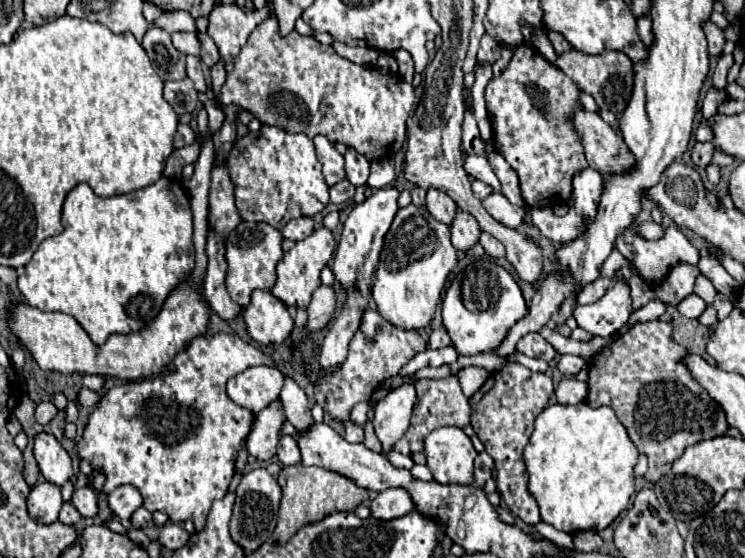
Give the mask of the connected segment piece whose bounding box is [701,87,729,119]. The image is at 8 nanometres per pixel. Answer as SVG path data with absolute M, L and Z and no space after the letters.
M711 87L703 99L703 105L701 105L701 111L703 111L703 119L709 119L711 115L715 115L717 107L721 103L725 103L729 99L729 93L725 89L715 89Z

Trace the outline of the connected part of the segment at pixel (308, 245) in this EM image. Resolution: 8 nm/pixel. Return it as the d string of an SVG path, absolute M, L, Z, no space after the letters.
M317 227L313 235L309 235L303 241L297 241L295 247L285 253L283 261L277 265L277 283L271 289L271 293L277 299L281 299L289 309L307 307L311 301L311 293L321 285L319 273L333 259L333 251L335 251L335 239L331 231L325 227Z

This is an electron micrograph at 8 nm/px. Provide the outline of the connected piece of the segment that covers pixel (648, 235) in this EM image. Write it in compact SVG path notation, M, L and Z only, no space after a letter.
M635 221L635 231L637 231L641 237L645 237L645 239L659 239L659 237L663 235L661 225L655 223L655 221L645 221L645 223Z

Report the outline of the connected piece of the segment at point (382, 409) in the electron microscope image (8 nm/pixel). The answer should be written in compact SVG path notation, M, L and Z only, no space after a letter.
M401 385L397 389L391 389L389 395L381 403L377 403L373 425L375 425L375 435L381 441L383 453L389 453L393 449L393 443L405 435L413 403L415 403L413 385Z

